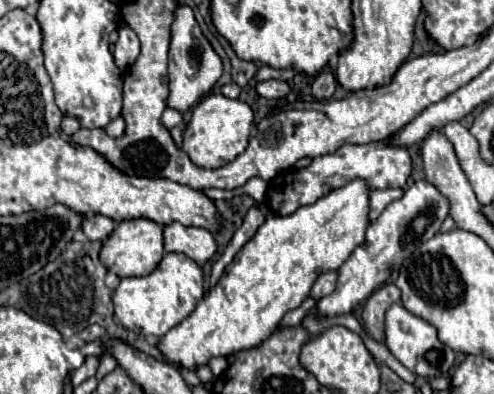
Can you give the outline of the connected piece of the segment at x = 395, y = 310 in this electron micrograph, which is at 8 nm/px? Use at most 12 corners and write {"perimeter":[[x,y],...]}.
{"perimeter":[[400,303],[386,311],[384,343],[422,377],[448,375],[456,353]]}

